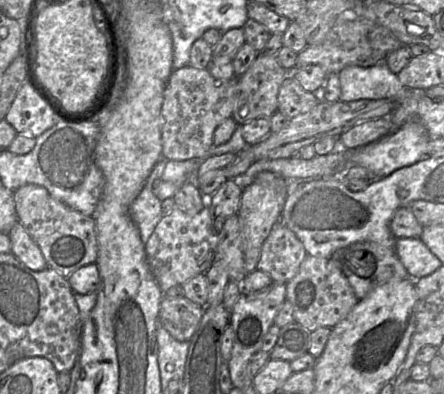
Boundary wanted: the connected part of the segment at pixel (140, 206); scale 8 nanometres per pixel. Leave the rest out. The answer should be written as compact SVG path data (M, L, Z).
M161 158L154 166L144 188L129 208L130 217L138 227L144 244L147 243L157 224L164 216L161 207L162 201L154 194L153 183L156 179L161 179L166 161L168 160Z

